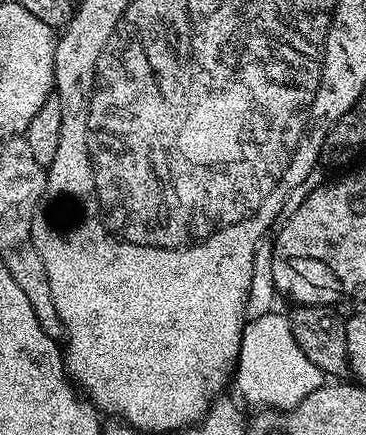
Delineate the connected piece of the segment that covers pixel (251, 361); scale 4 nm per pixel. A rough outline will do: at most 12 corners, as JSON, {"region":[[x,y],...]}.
{"region":[[285,314],[242,328],[232,383],[289,409],[312,390]]}

